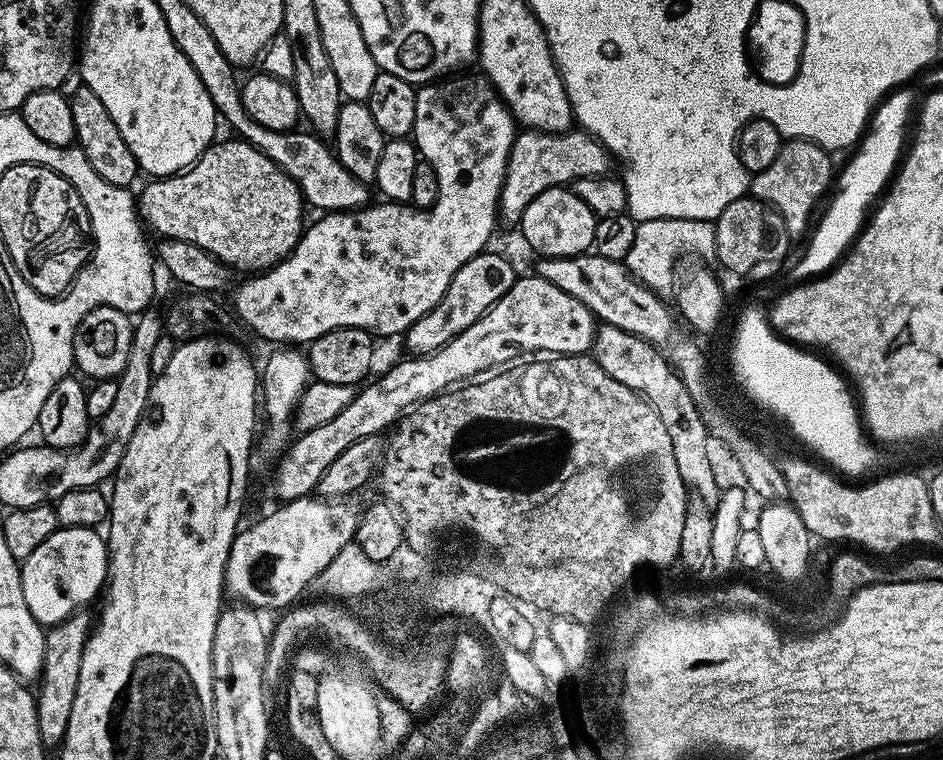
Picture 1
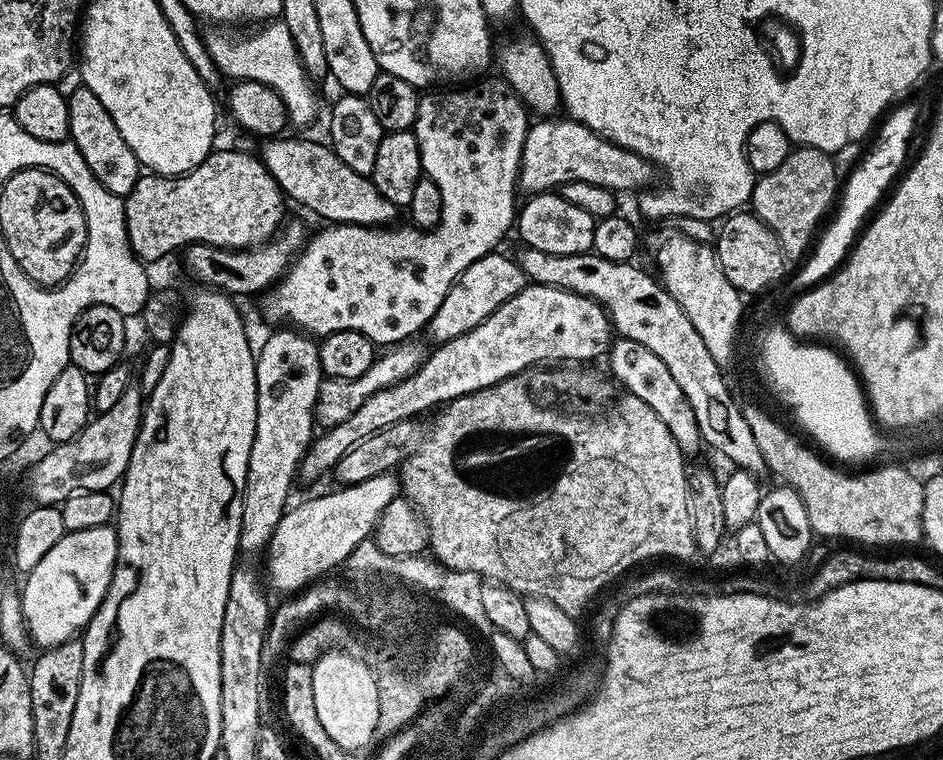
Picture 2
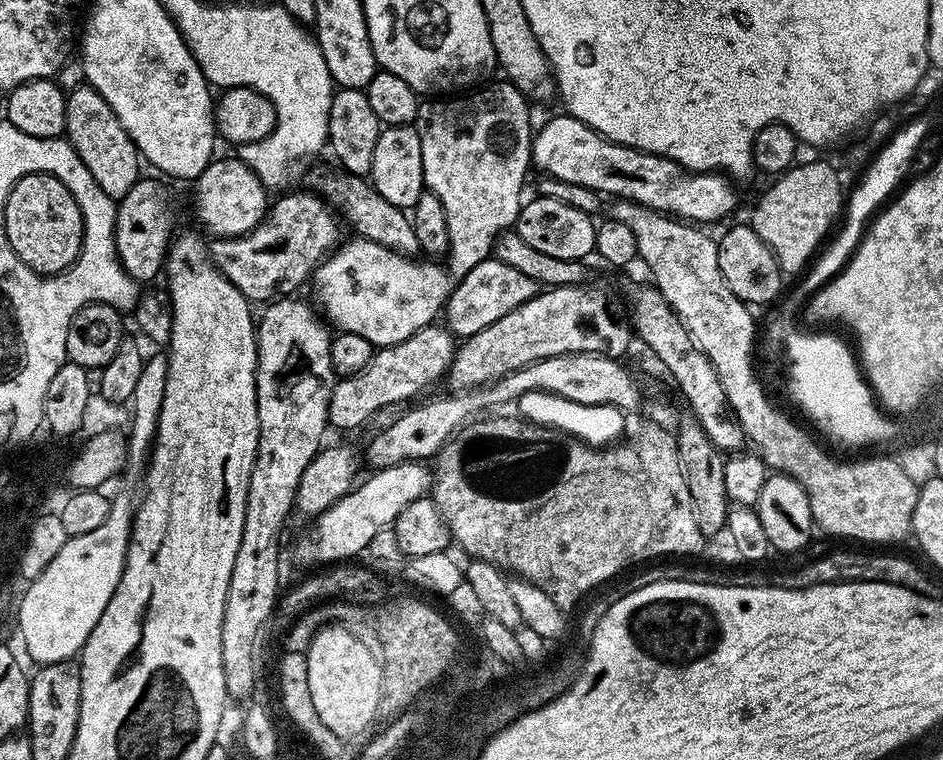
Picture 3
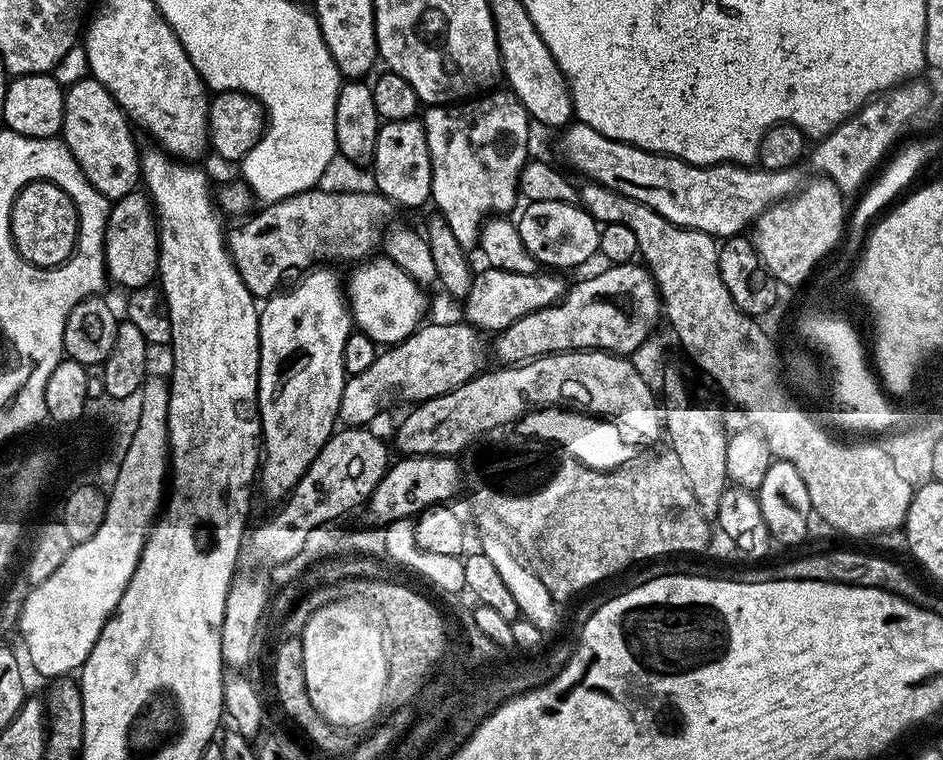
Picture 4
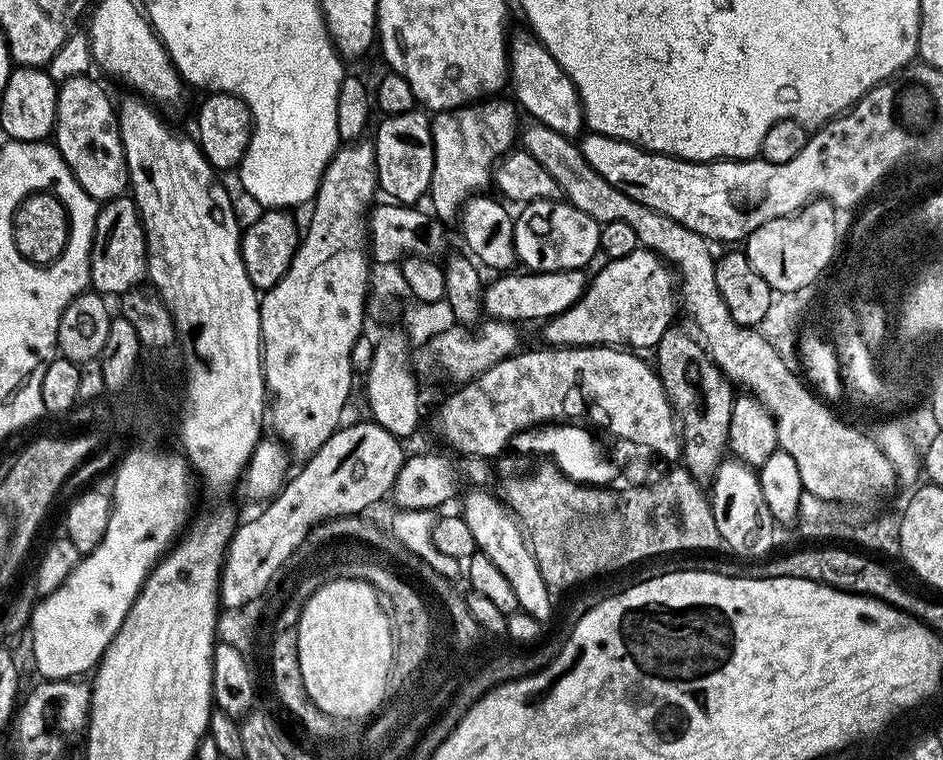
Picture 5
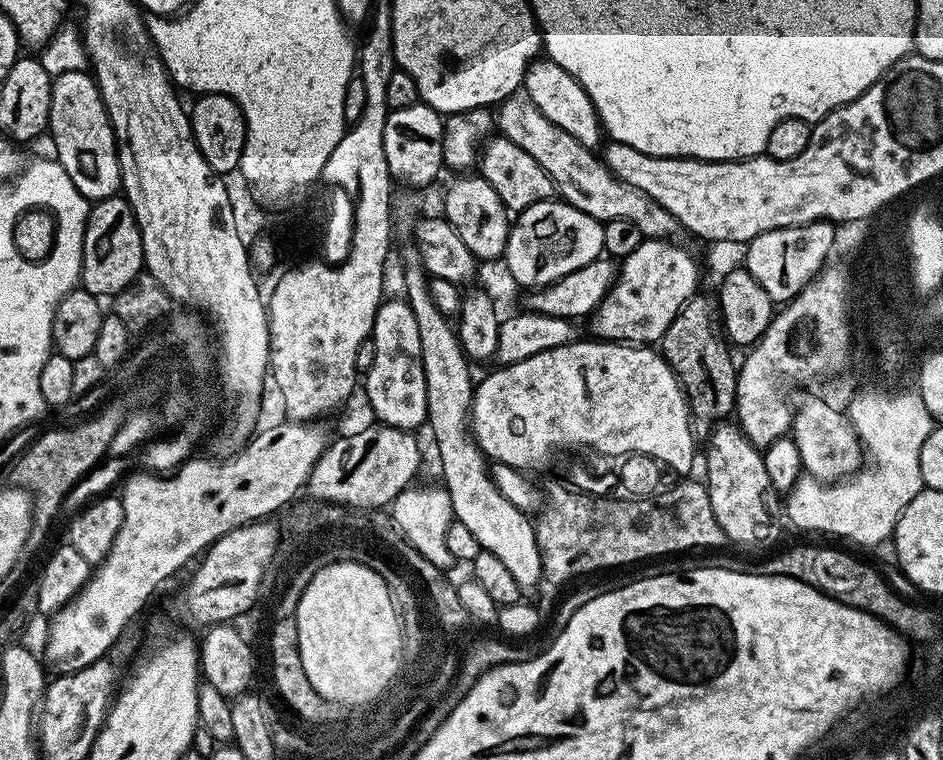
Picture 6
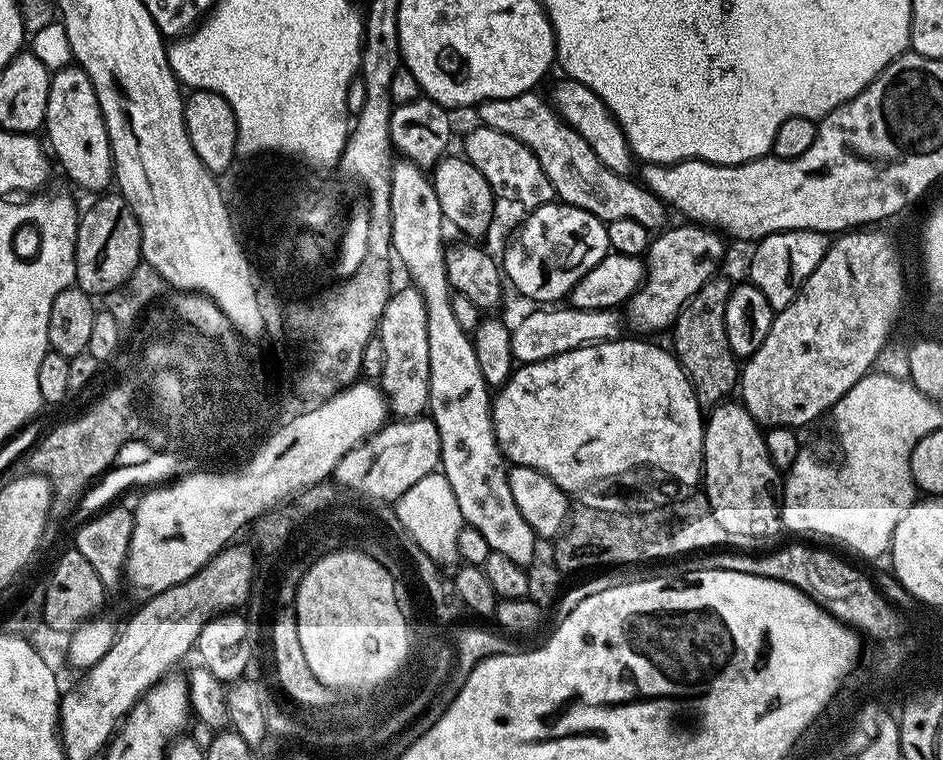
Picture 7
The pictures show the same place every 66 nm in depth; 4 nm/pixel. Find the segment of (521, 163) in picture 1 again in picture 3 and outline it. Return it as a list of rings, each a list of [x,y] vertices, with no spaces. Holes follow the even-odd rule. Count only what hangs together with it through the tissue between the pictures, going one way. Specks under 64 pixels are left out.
[[[567,114],[552,116],[541,128],[539,125],[535,129],[532,164],[540,167],[543,175],[553,180],[586,186],[605,197],[633,200],[643,208],[653,208],[655,212],[700,226],[708,226],[704,224],[712,224],[730,215],[736,208],[736,192],[732,189],[733,181],[727,175],[693,172],[664,156],[615,144],[590,125]]]

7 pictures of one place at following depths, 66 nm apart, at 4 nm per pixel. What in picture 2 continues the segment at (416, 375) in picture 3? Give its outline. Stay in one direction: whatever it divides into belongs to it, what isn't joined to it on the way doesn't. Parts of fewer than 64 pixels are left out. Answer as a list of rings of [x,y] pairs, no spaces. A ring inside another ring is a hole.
[[[401,342],[385,354],[377,355],[376,361],[358,378],[324,378],[321,379],[318,398],[316,399],[315,423],[327,430],[338,426],[338,422],[346,422],[368,398],[382,390],[392,388],[407,376],[413,376],[426,359],[426,348],[416,342]]]

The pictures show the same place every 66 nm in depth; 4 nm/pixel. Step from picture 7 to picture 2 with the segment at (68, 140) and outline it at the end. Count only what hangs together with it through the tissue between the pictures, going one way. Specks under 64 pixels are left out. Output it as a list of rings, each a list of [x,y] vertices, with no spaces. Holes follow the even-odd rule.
[[[86,87],[74,91],[67,101],[70,143],[80,151],[82,158],[86,158],[86,166],[90,166],[94,178],[98,178],[98,182],[102,182],[102,186],[106,186],[110,194],[128,196],[130,190],[134,190],[134,186],[140,180],[142,165],[134,150],[126,146],[126,138],[122,138],[118,126],[114,126],[114,118],[110,118],[110,110],[102,106],[94,90]]]

